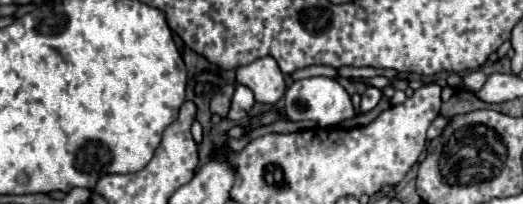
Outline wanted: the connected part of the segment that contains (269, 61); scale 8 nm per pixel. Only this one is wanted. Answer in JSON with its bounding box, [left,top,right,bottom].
[236,56,286,104]

